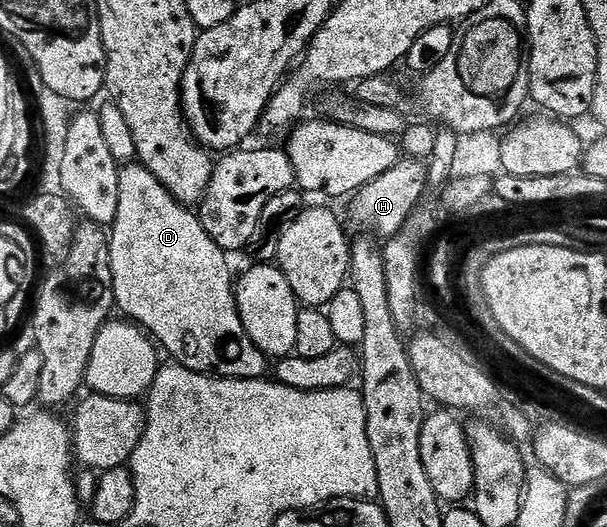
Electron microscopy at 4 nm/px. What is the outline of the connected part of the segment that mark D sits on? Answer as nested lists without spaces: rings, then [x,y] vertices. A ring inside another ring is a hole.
[[[138,162],[124,164],[118,173],[117,187],[117,218],[109,227],[108,249],[110,251],[110,271],[113,273],[113,291],[116,310],[128,320],[135,322],[141,329],[145,330],[157,343],[172,356],[170,357],[176,364],[189,367],[198,373],[209,373],[216,376],[235,377],[237,379],[262,378],[263,373],[268,372],[269,359],[249,339],[245,327],[241,323],[240,313],[237,311],[233,277],[231,281],[231,271],[227,263],[228,254],[226,250],[217,247],[217,243],[209,238],[209,235],[200,225],[198,216],[188,207],[173,199],[160,183],[155,175]]]

